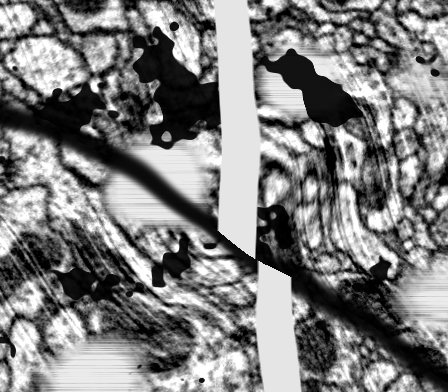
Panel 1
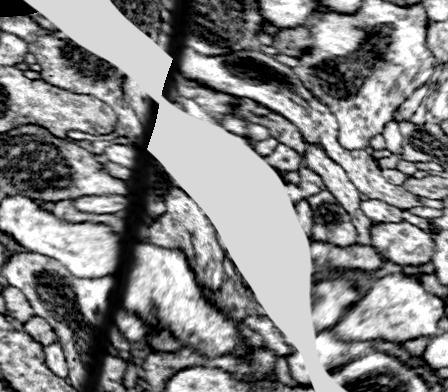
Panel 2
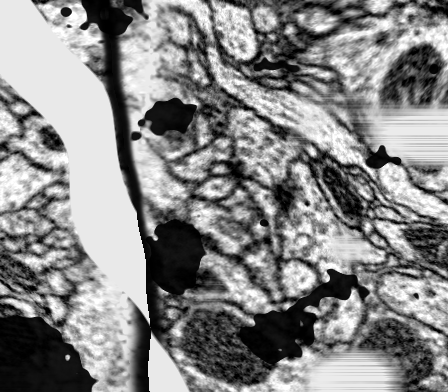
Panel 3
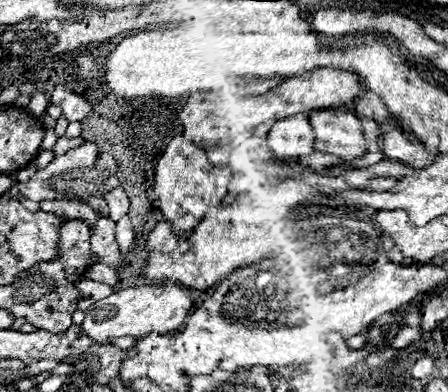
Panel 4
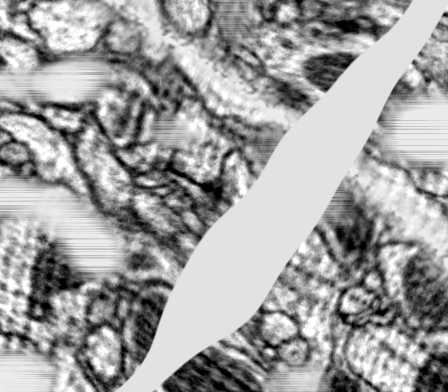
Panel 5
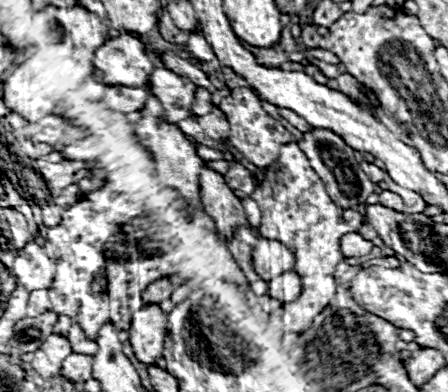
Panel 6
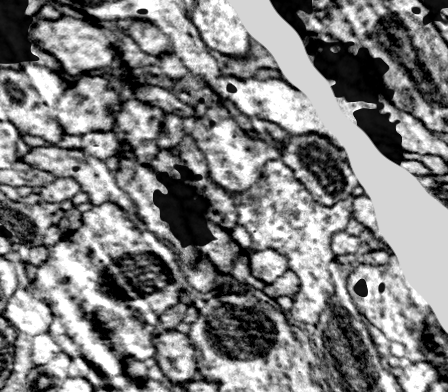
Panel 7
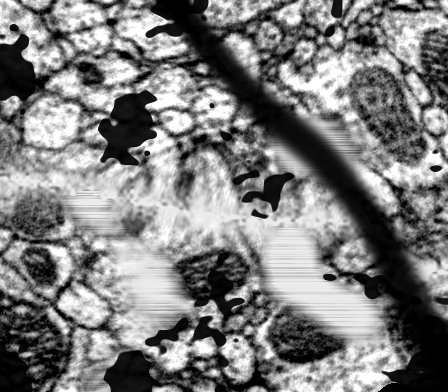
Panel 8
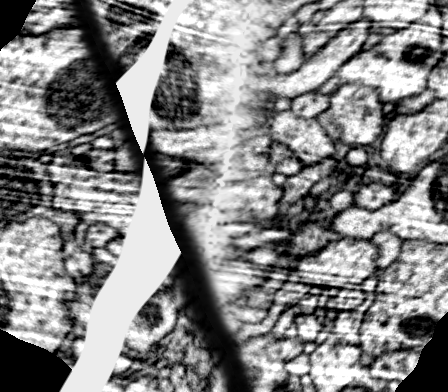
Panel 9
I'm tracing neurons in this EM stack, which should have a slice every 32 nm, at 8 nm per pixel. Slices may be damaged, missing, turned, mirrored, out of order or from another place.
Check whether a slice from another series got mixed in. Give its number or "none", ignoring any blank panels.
4

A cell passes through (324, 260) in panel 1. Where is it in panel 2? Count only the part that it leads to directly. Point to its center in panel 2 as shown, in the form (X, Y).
(103, 203)

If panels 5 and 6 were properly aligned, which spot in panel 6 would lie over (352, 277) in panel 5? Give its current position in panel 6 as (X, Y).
(348, 223)

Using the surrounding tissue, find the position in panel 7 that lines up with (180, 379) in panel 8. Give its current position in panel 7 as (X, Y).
(119, 385)

